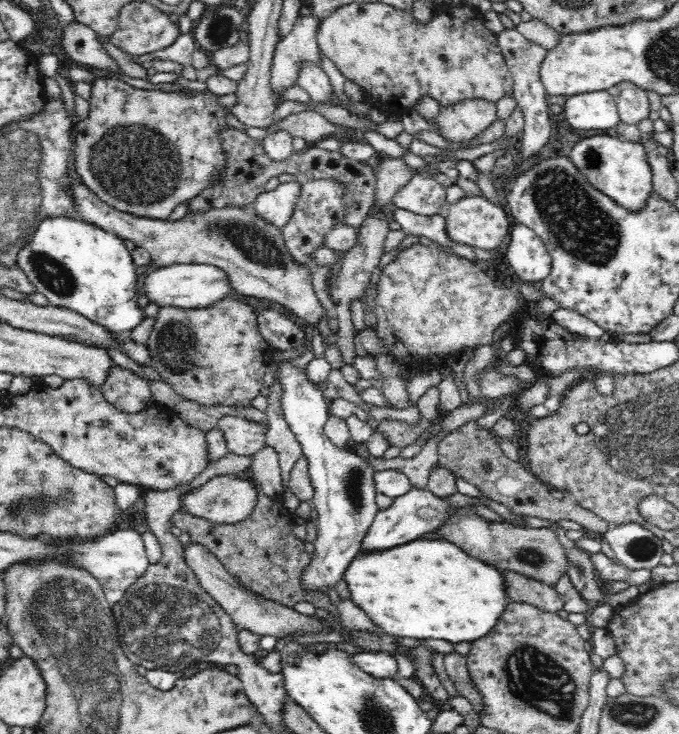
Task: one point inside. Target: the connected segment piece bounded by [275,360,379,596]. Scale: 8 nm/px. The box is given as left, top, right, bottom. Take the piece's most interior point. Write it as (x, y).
(344, 497)

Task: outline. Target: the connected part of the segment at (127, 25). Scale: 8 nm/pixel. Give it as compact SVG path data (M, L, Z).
M132 2L126 4L119 12L117 30L106 42L114 44L114 46L117 46L120 50L123 50L126 54L130 54L133 57L165 49L171 44L174 44L179 36L180 26L174 24L168 18L168 15L146 2Z

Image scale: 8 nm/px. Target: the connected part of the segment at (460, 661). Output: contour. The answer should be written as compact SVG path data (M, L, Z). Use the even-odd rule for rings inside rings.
M456 652L444 654L445 670L453 682L456 692L462 697L466 697L470 701L471 706L477 713L484 710L481 703L481 694L479 690L473 686L467 669L467 657Z

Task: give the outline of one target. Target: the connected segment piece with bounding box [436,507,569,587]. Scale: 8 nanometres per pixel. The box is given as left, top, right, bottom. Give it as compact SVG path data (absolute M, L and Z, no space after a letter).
M469 507L457 508L444 526L436 530L444 540L462 547L470 556L480 558L482 562L506 572L513 571L524 577L556 586L561 577L567 575L569 568L566 548L558 541L556 532L548 527L516 527L508 522L497 523L475 514Z

